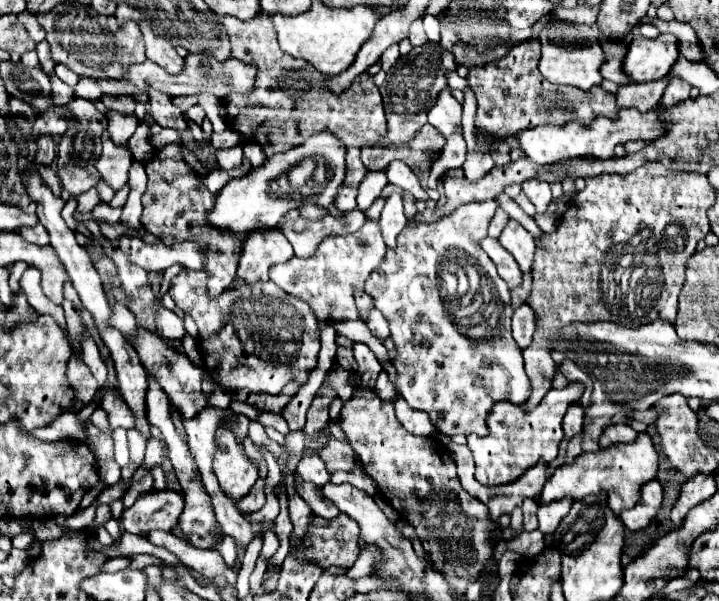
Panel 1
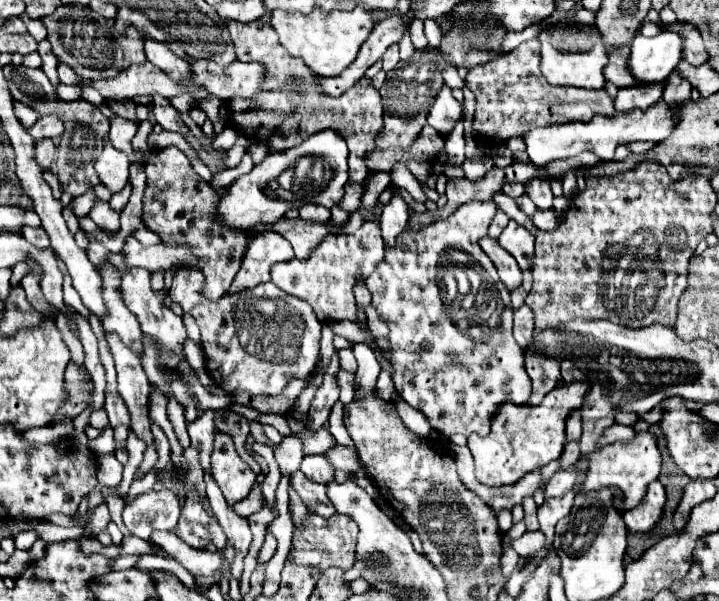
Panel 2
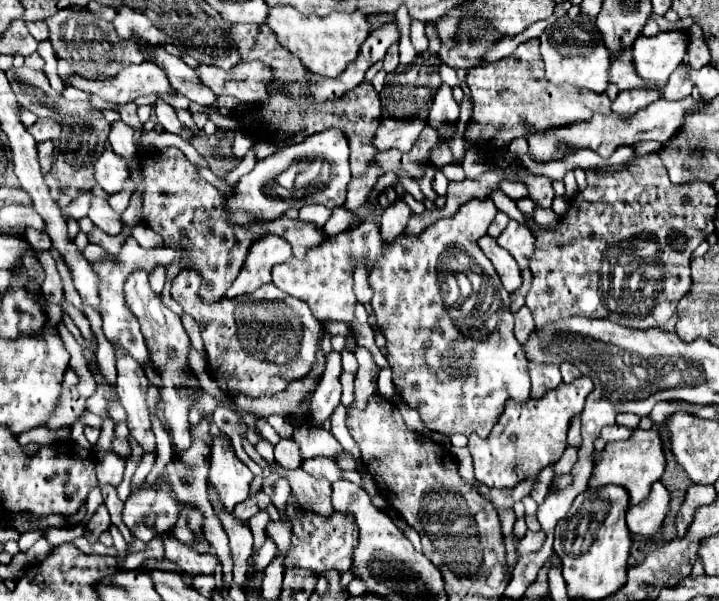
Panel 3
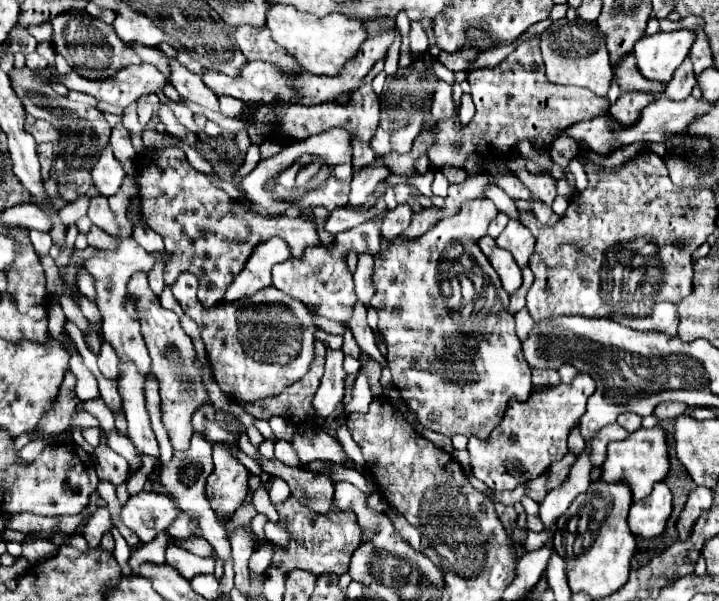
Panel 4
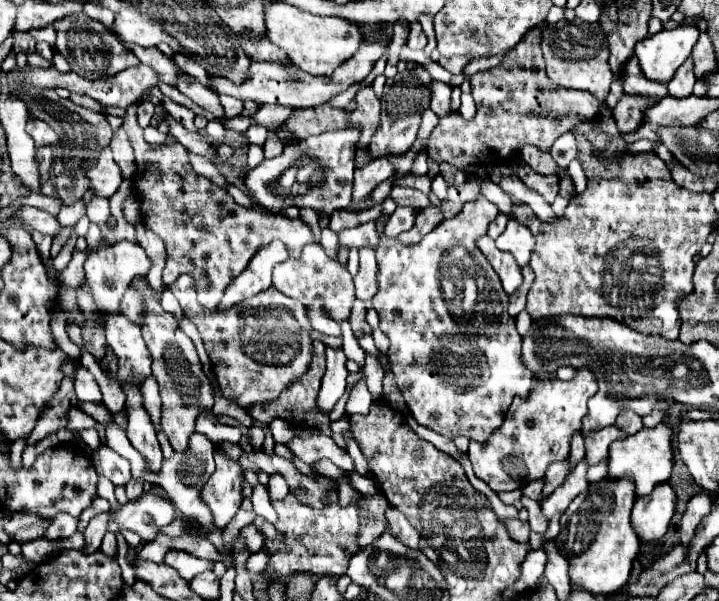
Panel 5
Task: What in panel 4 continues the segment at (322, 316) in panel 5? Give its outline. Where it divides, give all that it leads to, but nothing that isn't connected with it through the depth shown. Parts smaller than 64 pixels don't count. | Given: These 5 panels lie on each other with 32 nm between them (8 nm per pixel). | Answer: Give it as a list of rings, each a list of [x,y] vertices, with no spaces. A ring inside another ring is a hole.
[[[314,318],[316,326],[320,330],[324,330],[326,334],[344,334],[344,324],[334,322],[334,320],[326,320],[326,318]]]

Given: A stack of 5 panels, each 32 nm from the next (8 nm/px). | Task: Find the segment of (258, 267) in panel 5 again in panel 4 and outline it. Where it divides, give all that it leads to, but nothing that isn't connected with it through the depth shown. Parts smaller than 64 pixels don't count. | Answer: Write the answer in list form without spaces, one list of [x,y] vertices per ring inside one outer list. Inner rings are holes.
[[[272,238],[272,240],[266,240],[264,244],[258,244],[252,256],[248,258],[248,264],[244,266],[244,270],[236,276],[236,280],[226,290],[224,302],[234,302],[244,296],[252,296],[256,290],[270,286],[272,266],[288,258],[290,258],[290,248],[280,238]]]

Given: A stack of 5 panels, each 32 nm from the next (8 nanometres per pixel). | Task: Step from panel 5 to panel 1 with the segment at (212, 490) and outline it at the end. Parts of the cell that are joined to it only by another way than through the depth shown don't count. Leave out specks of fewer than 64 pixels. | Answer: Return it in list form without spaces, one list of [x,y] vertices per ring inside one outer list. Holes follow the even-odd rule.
[[[224,422],[216,432],[216,454],[214,454],[214,472],[222,490],[240,500],[258,478],[256,466],[244,454],[244,444],[236,440],[232,428]]]

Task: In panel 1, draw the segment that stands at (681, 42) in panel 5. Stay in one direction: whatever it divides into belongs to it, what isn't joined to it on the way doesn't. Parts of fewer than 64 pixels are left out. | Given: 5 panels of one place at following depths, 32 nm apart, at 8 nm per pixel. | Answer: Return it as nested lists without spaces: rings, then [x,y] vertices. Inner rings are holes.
[[[640,34],[628,44],[624,56],[624,74],[632,82],[650,82],[668,76],[670,66],[678,58],[676,36],[660,34],[658,38],[644,38]]]

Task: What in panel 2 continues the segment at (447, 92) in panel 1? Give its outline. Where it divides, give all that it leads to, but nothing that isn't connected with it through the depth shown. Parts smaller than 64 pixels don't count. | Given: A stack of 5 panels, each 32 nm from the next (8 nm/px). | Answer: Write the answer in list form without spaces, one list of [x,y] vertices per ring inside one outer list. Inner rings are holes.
[[[444,85],[428,112],[428,124],[448,136],[461,119],[462,105],[452,95],[452,89]]]

